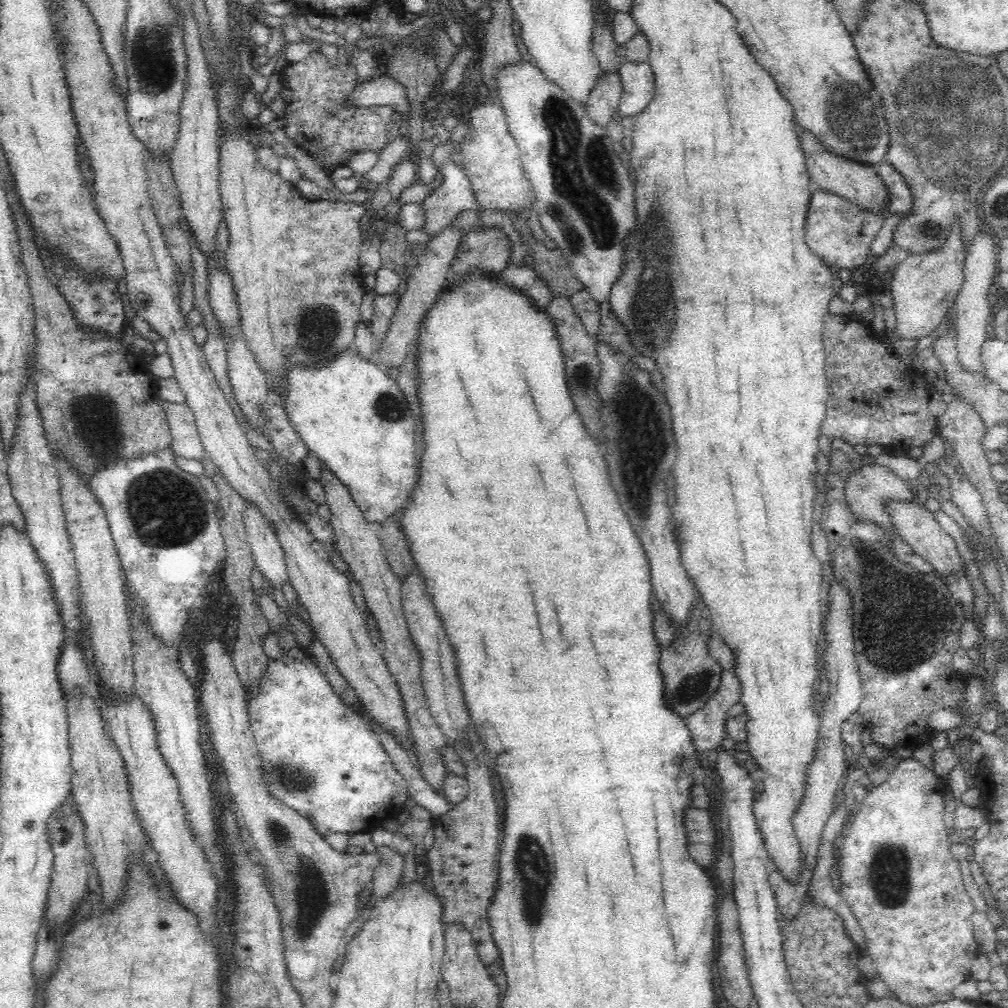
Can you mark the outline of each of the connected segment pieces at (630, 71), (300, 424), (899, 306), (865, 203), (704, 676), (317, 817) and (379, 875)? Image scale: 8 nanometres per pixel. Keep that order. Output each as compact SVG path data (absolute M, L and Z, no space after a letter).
M624 58L617 73L622 83L619 115L635 118L655 95L654 71L648 61L632 62Z
M351 348L339 352L321 368L302 367L288 361L285 370L282 406L310 454L316 454L326 469L344 484L368 523L384 523L402 512L416 486L420 460L414 445L415 420L402 389L389 372L376 366L374 360L362 359Z
M956 216L952 230L940 249L920 255L907 255L895 267L890 280L890 290L896 314L896 332L900 338L910 340L928 336L944 320L949 308L954 306L955 298L962 288L967 255L961 239L961 230L959 218Z
M802 129L802 132L799 134L799 141L805 154L810 178L812 181L818 182L818 186L822 190L830 191L842 198L846 198L852 201L856 207L860 207L860 209L872 211L872 214L877 219L880 219L878 216L880 211L886 216L890 215L890 212L883 212L889 196L887 188L884 186L884 181L875 171L874 166L863 165L852 159L830 153L808 129Z
M692 604L686 622L680 622L680 630L670 646L661 650L659 671L664 679L664 702L675 714L687 717L695 710L702 708L720 686L723 668L710 656L707 640L713 626L709 616L700 615L700 609Z
M296 646L291 648L287 653L282 654L278 659L268 659L266 662L266 670L260 676L260 682L254 690L245 690L246 694L246 708L248 709L248 718L250 729L254 736L260 759L262 759L262 771L264 771L264 779L268 783L268 791L272 796L280 800L281 803L288 805L288 807L296 810L302 817L306 817L316 832L322 836L328 836L333 832L344 832L352 834L357 832L368 832L377 826L380 826L383 821L387 821L390 817L396 817L401 811L402 802L408 798L408 784L404 782L404 777L398 773L390 755L382 747L380 739L378 739L375 732L372 732L368 725L364 723L362 717L356 713L351 707L348 707L339 697L338 694L332 689L332 686L326 679L317 665L312 663L308 650Z
M377 846L375 852L380 858L380 864L372 872L373 899L385 899L401 880L402 856L388 846Z

